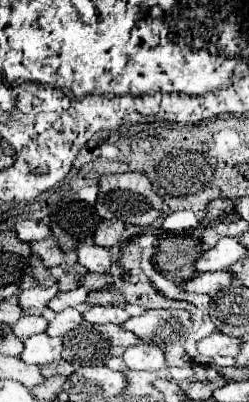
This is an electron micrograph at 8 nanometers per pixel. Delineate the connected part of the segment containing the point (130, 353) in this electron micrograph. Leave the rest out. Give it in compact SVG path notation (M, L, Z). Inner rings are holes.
M138 343L134 347L128 347L122 359L128 365L128 369L138 369L138 371L154 371L168 367L164 351L150 343Z

